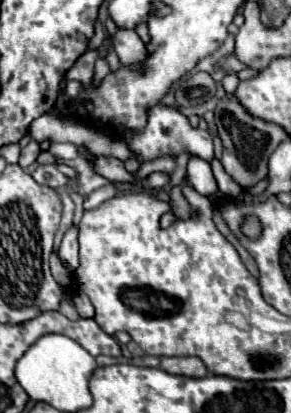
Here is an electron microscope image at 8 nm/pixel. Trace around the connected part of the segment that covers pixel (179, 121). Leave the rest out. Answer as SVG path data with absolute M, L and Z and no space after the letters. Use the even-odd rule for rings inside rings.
M155 106L149 110L149 122L141 132L135 132L133 136L125 136L125 142L131 146L131 150L135 150L139 154L141 160L155 160L159 156L165 154L181 154L181 152L191 152L203 160L210 162L214 158L214 144L213 138L208 130L201 130L201 128L193 128L189 124L189 120L175 108L169 106Z

